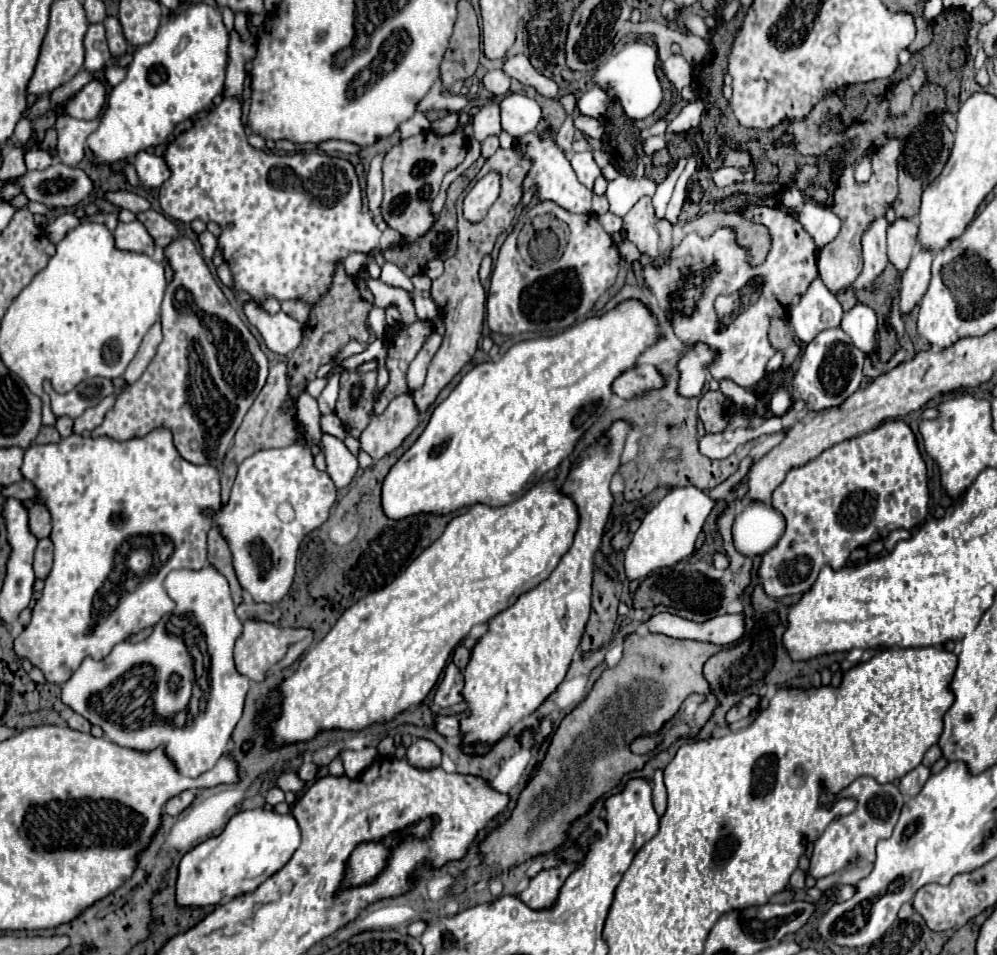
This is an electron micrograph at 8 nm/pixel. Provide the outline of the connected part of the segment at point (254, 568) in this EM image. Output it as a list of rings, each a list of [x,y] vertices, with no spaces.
[[[306,439],[290,447],[262,449],[238,465],[230,499],[218,509],[204,511],[226,539],[242,589],[256,603],[278,603],[290,589],[300,541],[318,529],[336,501],[334,481],[314,467]]]

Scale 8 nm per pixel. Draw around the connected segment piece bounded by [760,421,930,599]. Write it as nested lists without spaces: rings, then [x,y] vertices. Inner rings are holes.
[[[888,421],[888,423],[884,423],[884,425],[880,425],[880,427],[876,427],[876,429],[868,431],[868,433],[862,433],[862,435],[852,437],[852,439],[846,439],[846,441],[842,441],[842,443],[826,449],[824,453],[820,453],[820,455],[818,455],[816,459],[812,459],[810,463],[792,469],[792,471],[786,475],[784,483],[772,493],[772,505],[774,505],[774,509],[778,509],[778,511],[784,515],[784,519],[786,519],[786,533],[782,535],[782,539],[778,541],[778,545],[772,547],[772,549],[770,549],[768,553],[764,553],[764,557],[762,557],[760,579],[762,579],[762,583],[764,583],[766,593],[768,593],[770,597],[776,597],[776,599],[778,599],[778,597],[786,597],[786,595],[806,593],[806,591],[816,583],[818,573],[820,573],[820,569],[822,569],[824,565],[830,565],[834,571],[838,571],[840,567],[844,567],[844,565],[848,563],[848,557],[850,557],[850,553],[852,553],[854,549],[866,547],[866,545],[872,543],[872,541],[884,539],[884,537],[886,537],[890,531],[894,531],[894,529],[908,529],[908,531],[918,529],[918,527],[924,523],[926,513],[928,513],[928,497],[930,497],[930,495],[928,495],[926,465],[924,465],[924,459],[922,459],[922,455],[920,455],[916,437],[914,437],[912,429],[910,429],[904,421]]]

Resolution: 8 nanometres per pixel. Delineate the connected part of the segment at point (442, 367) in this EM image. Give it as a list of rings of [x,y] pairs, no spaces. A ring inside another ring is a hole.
[[[512,147],[512,149],[498,149],[492,157],[486,159],[484,167],[480,169],[480,173],[476,175],[476,179],[484,177],[490,171],[498,171],[502,175],[502,191],[500,197],[496,199],[496,203],[490,207],[488,215],[480,221],[480,223],[470,223],[466,221],[460,213],[458,213],[458,251],[452,259],[444,261],[444,273],[432,281],[432,299],[434,303],[440,307],[442,319],[446,323],[446,333],[442,339],[442,345],[438,349],[438,353],[434,355],[430,367],[428,367],[428,375],[426,375],[426,383],[414,391],[414,401],[416,407],[420,411],[426,411],[434,399],[438,397],[438,393],[452,381],[452,377],[472,359],[478,339],[482,335],[482,325],[484,325],[484,301],[486,301],[486,293],[484,287],[478,279],[478,269],[480,269],[480,261],[486,253],[492,251],[496,237],[506,231],[506,227],[512,225],[514,217],[516,217],[516,205],[520,203],[522,197],[522,177],[510,181],[508,179],[508,171],[512,165],[522,165],[524,167],[524,175],[528,173],[532,161],[524,159],[524,155]]]

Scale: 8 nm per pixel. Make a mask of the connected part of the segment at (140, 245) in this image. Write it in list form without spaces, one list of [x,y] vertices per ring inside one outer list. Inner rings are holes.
[[[140,221],[132,223],[118,223],[114,229],[114,241],[116,247],[122,251],[134,251],[134,253],[144,253],[144,255],[154,255],[154,239],[146,231],[146,227]]]

